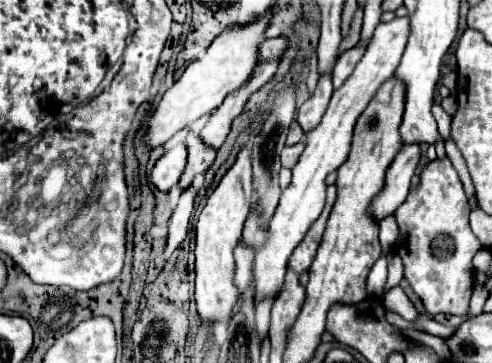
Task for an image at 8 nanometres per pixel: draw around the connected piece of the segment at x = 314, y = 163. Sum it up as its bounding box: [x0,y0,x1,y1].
[254,17,410,303]

